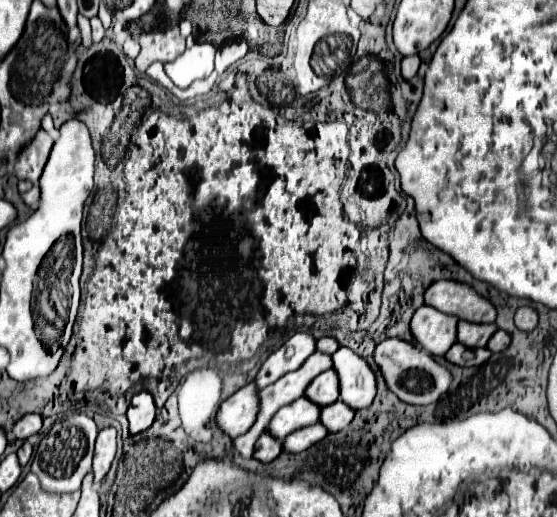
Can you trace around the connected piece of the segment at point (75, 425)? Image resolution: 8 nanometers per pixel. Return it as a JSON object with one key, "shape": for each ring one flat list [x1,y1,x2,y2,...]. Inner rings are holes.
{"shape":[[74,414,64,418,62,422,56,422,52,430,40,440,38,450,32,458,32,472,38,476,40,486,46,492,66,494,80,490,82,478,92,470,92,454,94,454,94,440,96,440,98,428,92,418,86,414]]}

